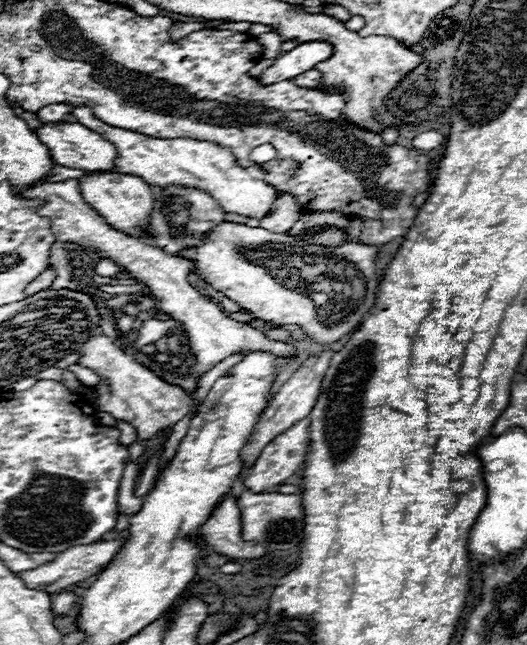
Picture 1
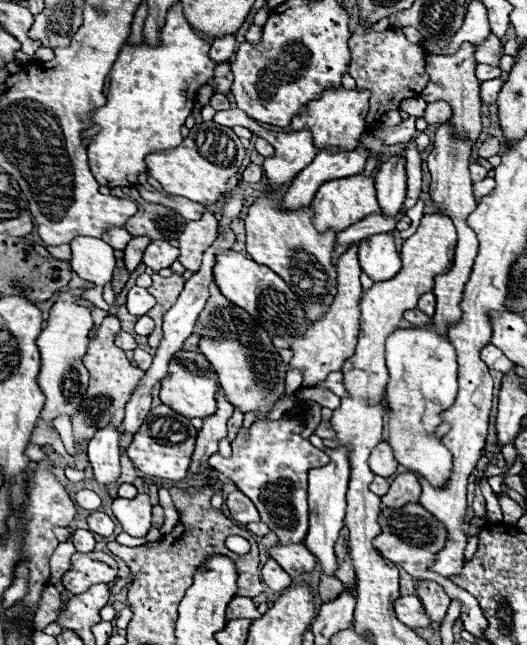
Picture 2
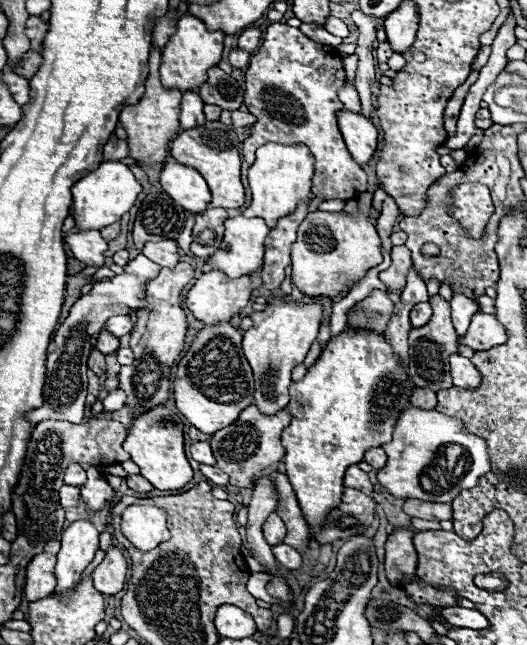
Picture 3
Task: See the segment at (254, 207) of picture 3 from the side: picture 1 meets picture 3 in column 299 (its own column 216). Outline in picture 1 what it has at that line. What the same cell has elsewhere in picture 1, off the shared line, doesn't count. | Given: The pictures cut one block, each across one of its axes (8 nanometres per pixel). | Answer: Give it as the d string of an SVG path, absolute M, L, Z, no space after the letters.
M76 106L72 114L78 118L80 124L86 128L102 134L108 142L112 142L118 150L118 160L116 160L116 170L122 174L132 174L142 178L144 182L152 186L184 186L184 188L198 188L208 192L214 202L224 210L224 212L234 212L240 216L250 216L262 220L272 204L276 202L278 194L276 188L264 182L264 172L258 166L242 168L236 162L236 156L232 154L230 148L222 148L212 142L202 142L202 140L190 140L190 138L152 138L140 132L130 132L122 130L116 126L110 126L102 120L98 120L90 108L86 106Z

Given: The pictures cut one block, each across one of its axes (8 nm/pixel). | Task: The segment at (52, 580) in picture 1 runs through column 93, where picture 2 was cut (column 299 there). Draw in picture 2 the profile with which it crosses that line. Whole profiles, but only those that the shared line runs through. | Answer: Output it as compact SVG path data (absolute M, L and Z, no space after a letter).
M288 544L288 546L274 546L270 552L270 558L274 558L292 578L312 572L316 566L316 558L308 552L304 544Z

